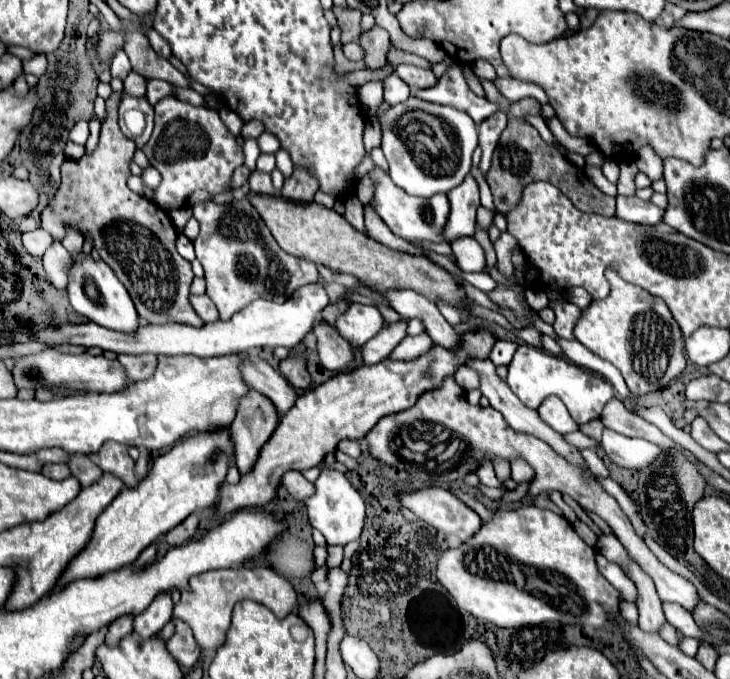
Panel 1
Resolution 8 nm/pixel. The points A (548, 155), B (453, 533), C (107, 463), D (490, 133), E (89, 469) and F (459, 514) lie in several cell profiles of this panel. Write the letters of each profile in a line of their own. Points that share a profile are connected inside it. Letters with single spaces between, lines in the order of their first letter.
A
B F
C
D
E

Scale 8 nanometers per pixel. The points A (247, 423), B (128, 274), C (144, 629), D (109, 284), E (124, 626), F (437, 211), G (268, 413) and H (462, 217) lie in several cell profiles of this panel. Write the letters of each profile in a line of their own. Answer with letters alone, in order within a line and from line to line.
A G
B
C
D
E
F
H

